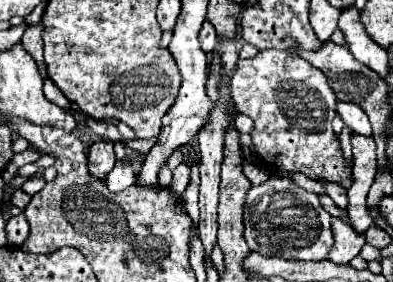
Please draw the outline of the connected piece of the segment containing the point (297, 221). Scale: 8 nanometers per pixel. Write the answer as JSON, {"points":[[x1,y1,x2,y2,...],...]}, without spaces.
{"points":[[270,176,266,184,250,188,244,204,244,226,248,248,266,256,280,254,280,246,284,246,284,258,324,260,334,244,330,216,320,208,318,196,282,176]]}

